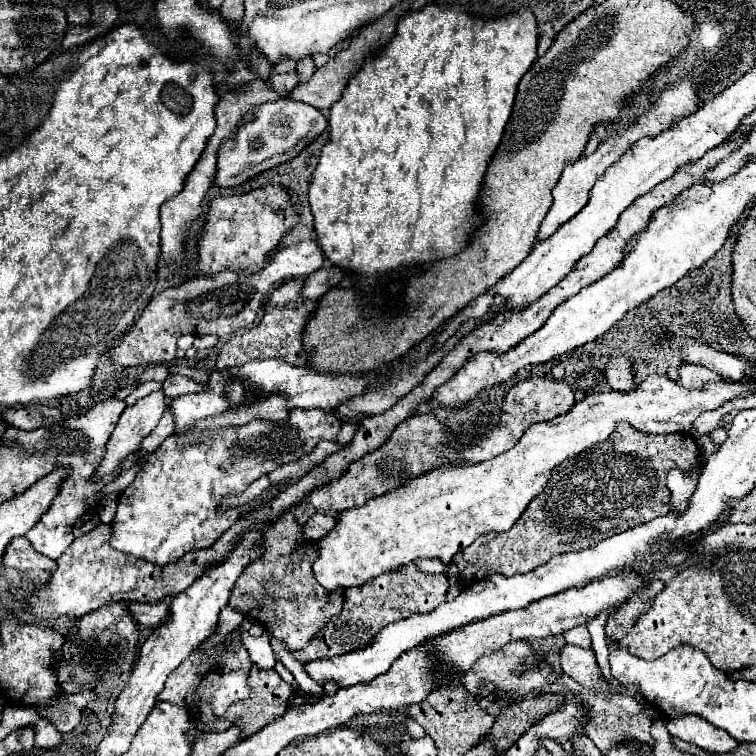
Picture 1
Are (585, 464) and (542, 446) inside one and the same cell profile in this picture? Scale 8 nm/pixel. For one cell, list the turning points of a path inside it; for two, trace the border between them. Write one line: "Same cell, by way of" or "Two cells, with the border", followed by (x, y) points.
Two cells, with the border (531, 501), (545, 490), (553, 472), (563, 462), (571, 458), (577, 458), (583, 452), (606, 442), (606, 439), (610, 438), (612, 431), (621, 423)

